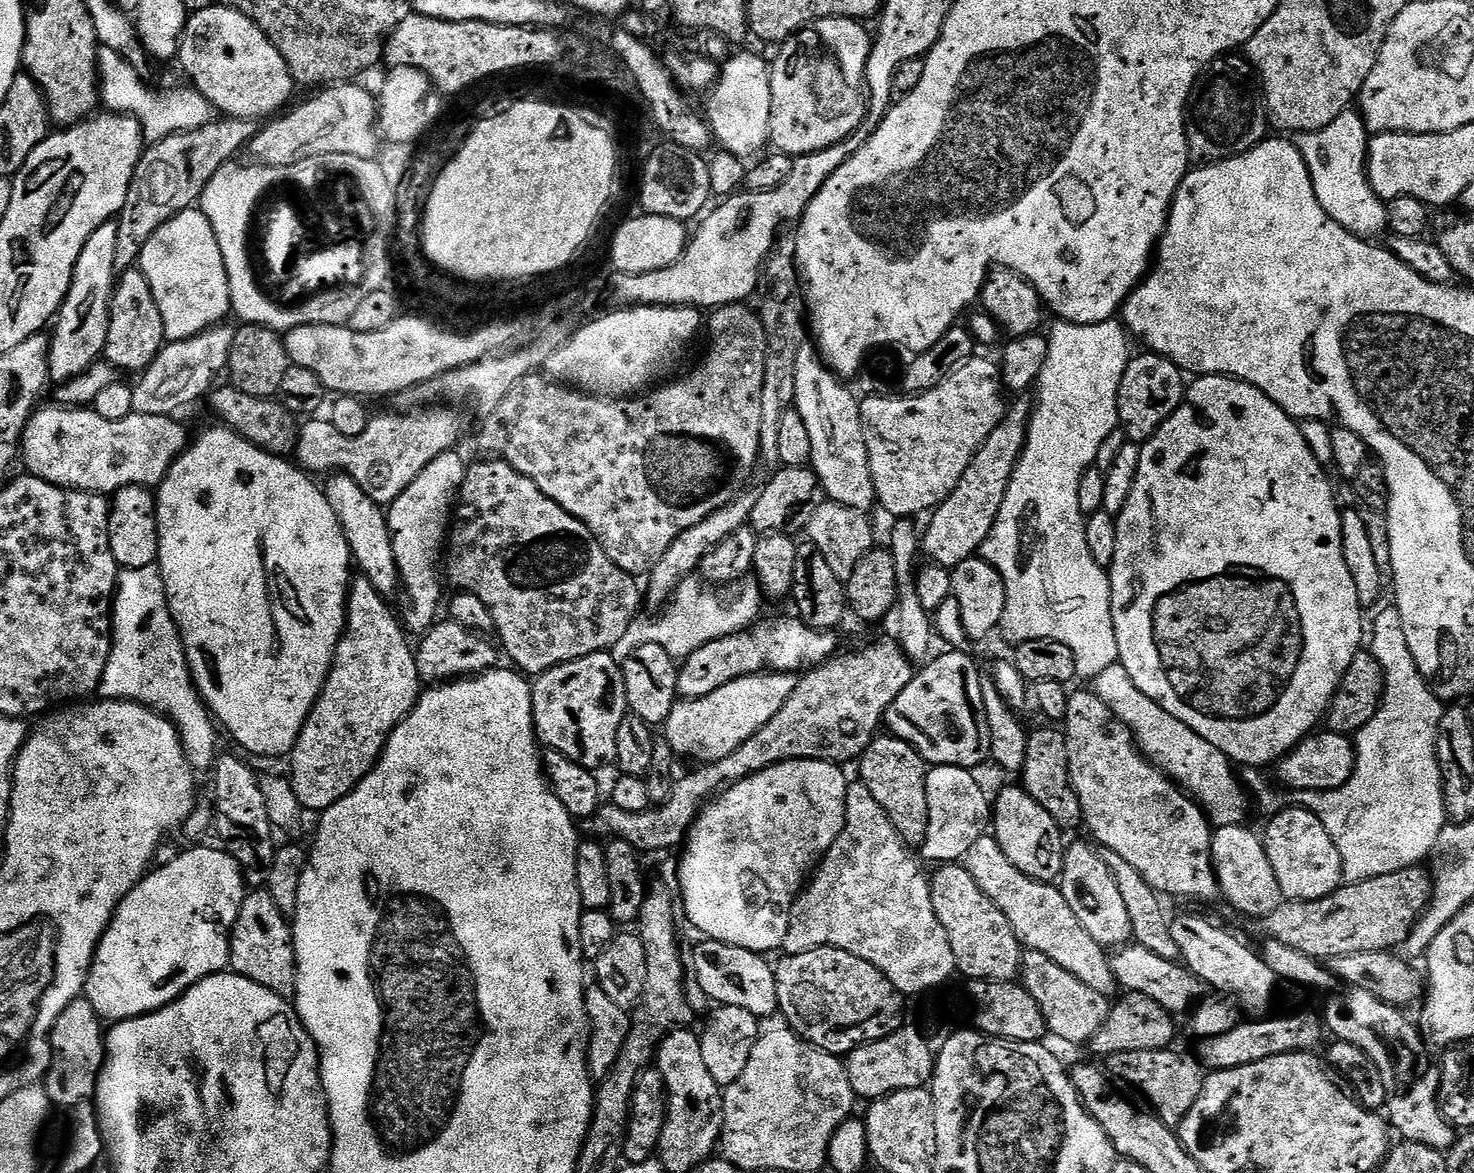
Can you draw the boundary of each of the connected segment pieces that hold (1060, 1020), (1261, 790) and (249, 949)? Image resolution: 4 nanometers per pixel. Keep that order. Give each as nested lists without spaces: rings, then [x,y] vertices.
[[[1025,951],[1020,962],[1019,979],[1024,988],[1034,998],[1039,1009],[1046,1018],[1049,1033],[1068,1044],[1087,1045],[1102,1030],[1102,1022],[1106,1022],[1110,1007],[1109,997],[1098,994],[1098,990],[1090,990],[1086,982],[1078,982],[1074,974],[1062,970],[1058,962],[1050,962],[1046,954]]]
[[[1394,606],[1383,608],[1376,612],[1381,611],[1377,614],[1376,621],[1373,624],[1371,621],[1370,624],[1370,651],[1373,658],[1384,668],[1384,697],[1374,718],[1366,722],[1361,732],[1355,733],[1356,769],[1352,777],[1342,787],[1329,792],[1297,792],[1289,791],[1275,783],[1267,784],[1256,770],[1245,771],[1248,773],[1243,773],[1242,776],[1243,783],[1254,801],[1255,811],[1257,808],[1264,818],[1275,816],[1279,809],[1289,805],[1308,808],[1318,816],[1341,854],[1344,880],[1349,884],[1417,867],[1428,855],[1436,852],[1438,834],[1442,834],[1448,820],[1448,812],[1444,808],[1444,779],[1436,757],[1438,726],[1445,705],[1418,670],[1410,646],[1406,646],[1406,633],[1402,631],[1402,614],[1398,614]]]
[[[252,890],[245,895],[242,910],[238,910],[238,918],[234,922],[228,938],[228,958],[231,971],[239,976],[250,978],[250,982],[258,982],[258,986],[266,986],[274,994],[285,998],[296,994],[296,943],[292,940],[292,924],[285,913],[278,910],[274,898],[270,898],[267,890]]]

